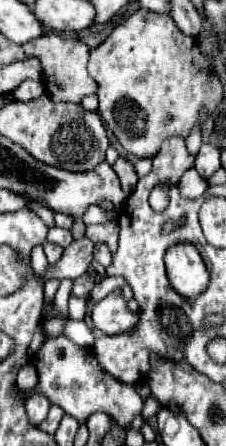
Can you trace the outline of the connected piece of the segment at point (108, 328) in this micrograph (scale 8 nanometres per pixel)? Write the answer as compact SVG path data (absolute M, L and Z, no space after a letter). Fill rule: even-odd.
M116 288L94 306L92 318L94 318L94 326L98 326L104 334L118 336L124 332L132 332L140 320L140 314L128 308L122 290Z

